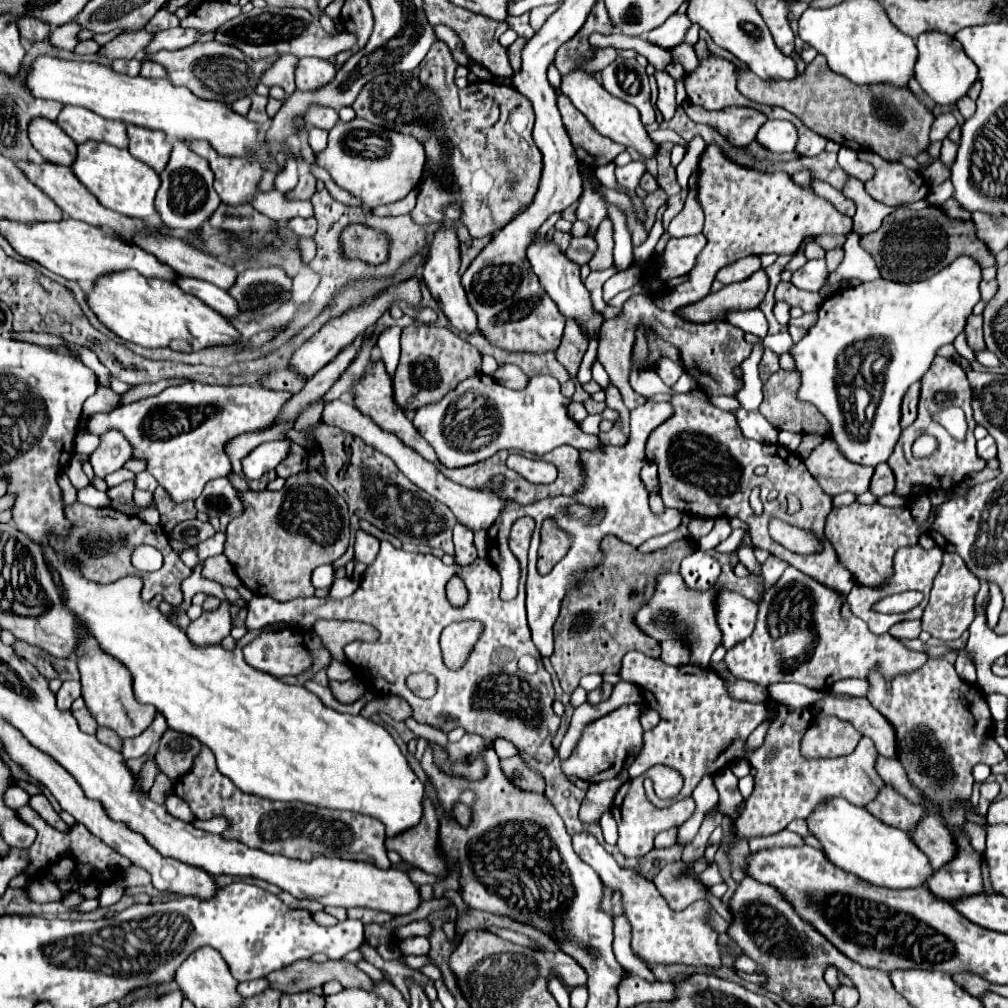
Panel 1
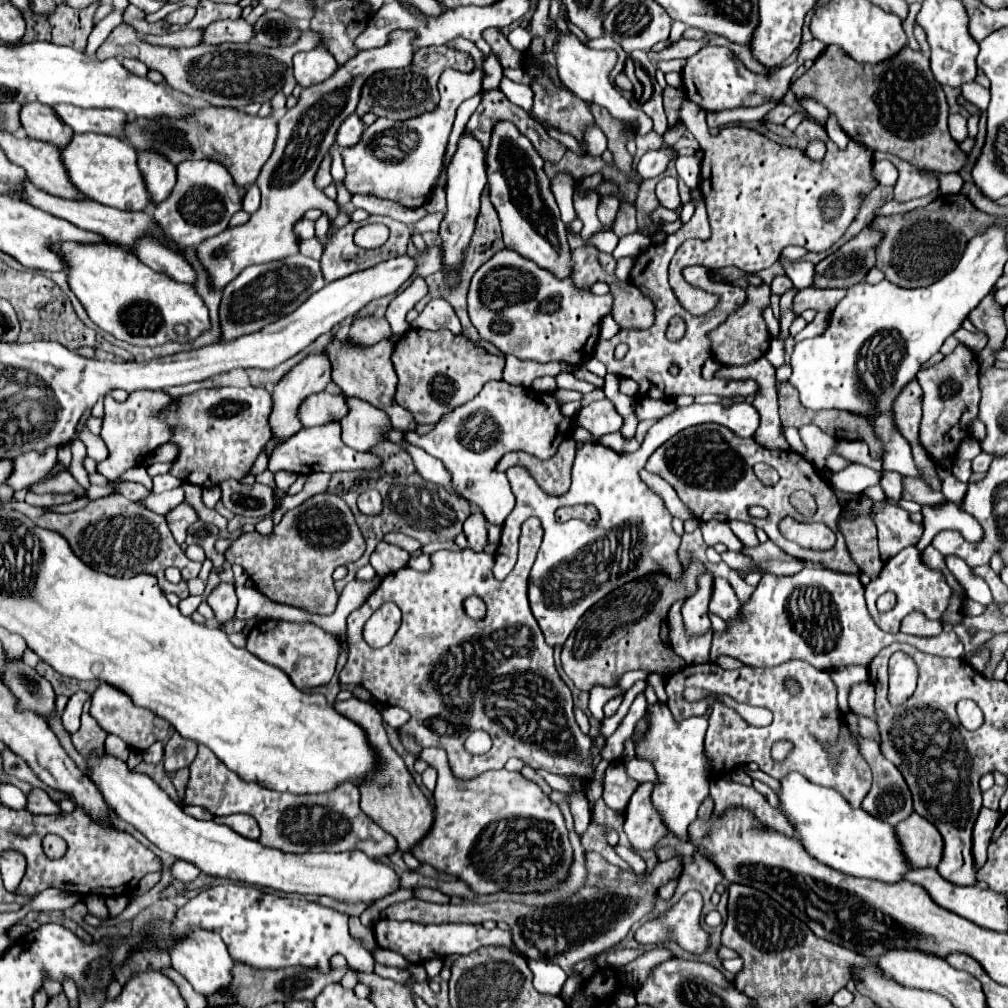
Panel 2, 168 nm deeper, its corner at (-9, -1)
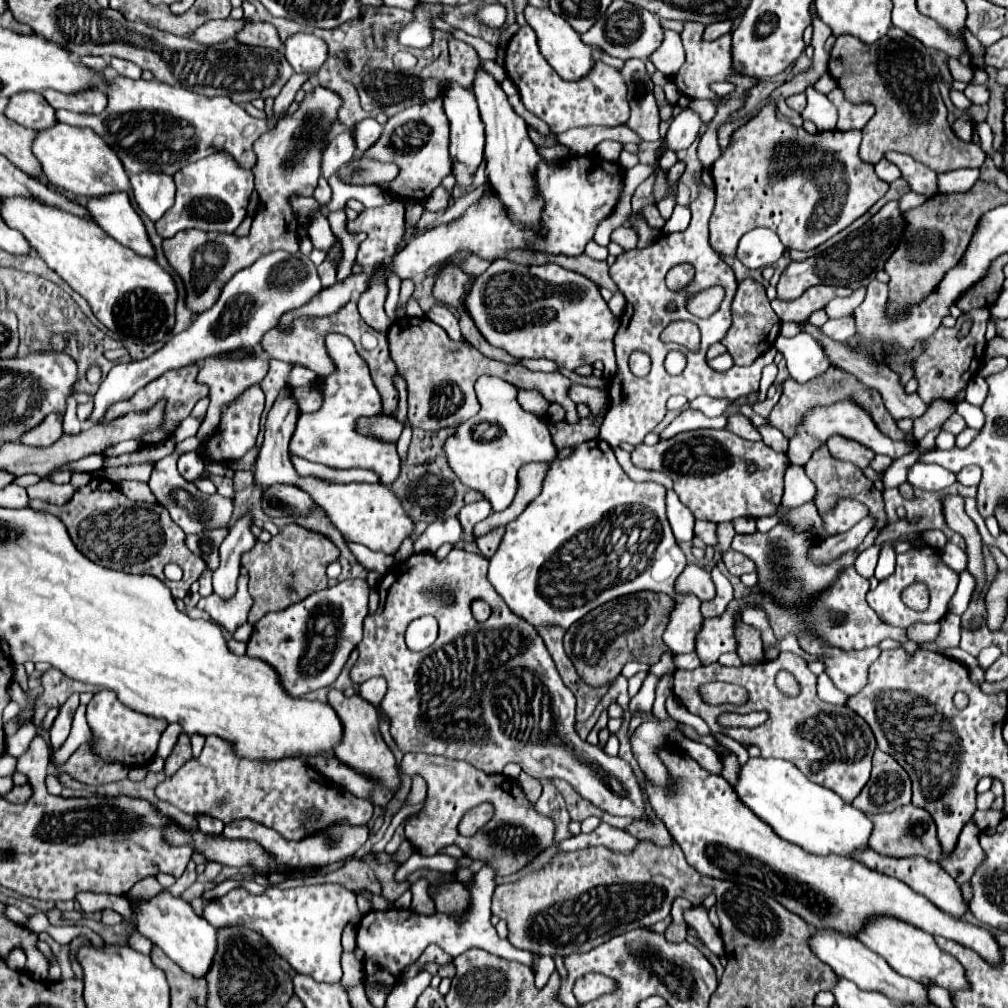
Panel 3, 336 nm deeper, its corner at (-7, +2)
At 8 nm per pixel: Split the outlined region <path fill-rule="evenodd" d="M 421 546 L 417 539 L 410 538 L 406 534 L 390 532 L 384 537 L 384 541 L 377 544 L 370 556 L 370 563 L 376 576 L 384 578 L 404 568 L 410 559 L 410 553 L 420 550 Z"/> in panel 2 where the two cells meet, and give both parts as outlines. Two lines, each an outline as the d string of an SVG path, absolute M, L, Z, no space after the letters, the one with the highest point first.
M390 532L384 537L384 541L392 546L397 546L407 553L415 552L421 549L421 543L417 539L410 538L406 534Z
M381 541L377 544L375 551L371 553L370 563L373 566L376 576L384 578L392 572L404 568L410 559L407 551Z

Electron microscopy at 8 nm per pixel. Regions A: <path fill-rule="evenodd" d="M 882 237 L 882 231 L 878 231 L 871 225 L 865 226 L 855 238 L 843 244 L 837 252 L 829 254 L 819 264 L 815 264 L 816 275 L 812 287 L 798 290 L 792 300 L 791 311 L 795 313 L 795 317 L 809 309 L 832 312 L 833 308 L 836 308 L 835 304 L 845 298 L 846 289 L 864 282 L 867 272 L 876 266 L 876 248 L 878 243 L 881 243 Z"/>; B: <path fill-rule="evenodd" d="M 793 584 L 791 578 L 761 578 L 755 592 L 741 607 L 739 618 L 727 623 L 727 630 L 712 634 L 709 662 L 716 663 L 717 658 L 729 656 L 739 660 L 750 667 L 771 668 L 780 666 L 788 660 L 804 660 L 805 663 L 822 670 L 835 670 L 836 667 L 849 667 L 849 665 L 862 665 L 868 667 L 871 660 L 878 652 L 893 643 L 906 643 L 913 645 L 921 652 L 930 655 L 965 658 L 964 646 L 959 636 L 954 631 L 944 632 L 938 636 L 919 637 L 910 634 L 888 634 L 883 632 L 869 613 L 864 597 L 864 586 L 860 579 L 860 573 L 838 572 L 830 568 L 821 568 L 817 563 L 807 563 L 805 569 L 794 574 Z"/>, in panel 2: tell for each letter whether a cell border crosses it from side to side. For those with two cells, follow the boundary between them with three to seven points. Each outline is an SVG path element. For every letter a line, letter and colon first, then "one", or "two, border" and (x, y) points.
A: two, border (811, 287), (828, 287), (845, 289)
B: one

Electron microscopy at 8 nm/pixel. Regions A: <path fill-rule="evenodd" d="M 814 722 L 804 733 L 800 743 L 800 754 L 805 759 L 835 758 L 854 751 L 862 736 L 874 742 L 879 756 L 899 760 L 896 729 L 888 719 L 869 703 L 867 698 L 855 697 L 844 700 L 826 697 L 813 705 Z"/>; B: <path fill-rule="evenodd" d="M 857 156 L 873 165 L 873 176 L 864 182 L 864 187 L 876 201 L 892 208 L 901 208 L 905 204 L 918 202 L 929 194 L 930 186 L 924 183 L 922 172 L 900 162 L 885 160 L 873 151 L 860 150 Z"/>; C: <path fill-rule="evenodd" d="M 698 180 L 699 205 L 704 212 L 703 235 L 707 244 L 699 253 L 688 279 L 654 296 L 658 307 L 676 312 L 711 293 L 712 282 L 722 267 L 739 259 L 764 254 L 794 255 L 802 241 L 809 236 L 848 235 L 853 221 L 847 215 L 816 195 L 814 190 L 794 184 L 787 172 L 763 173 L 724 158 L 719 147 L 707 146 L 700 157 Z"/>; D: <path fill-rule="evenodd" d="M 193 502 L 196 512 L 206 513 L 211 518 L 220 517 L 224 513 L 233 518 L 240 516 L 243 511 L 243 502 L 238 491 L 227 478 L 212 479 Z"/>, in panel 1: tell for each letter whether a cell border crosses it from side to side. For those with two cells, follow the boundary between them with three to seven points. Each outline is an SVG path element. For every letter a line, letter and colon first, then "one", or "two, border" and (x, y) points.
A: two, border (815, 717), (834, 715), (837, 718), (842, 718), (847, 720), (862, 735)
B: one
C: one
D: one

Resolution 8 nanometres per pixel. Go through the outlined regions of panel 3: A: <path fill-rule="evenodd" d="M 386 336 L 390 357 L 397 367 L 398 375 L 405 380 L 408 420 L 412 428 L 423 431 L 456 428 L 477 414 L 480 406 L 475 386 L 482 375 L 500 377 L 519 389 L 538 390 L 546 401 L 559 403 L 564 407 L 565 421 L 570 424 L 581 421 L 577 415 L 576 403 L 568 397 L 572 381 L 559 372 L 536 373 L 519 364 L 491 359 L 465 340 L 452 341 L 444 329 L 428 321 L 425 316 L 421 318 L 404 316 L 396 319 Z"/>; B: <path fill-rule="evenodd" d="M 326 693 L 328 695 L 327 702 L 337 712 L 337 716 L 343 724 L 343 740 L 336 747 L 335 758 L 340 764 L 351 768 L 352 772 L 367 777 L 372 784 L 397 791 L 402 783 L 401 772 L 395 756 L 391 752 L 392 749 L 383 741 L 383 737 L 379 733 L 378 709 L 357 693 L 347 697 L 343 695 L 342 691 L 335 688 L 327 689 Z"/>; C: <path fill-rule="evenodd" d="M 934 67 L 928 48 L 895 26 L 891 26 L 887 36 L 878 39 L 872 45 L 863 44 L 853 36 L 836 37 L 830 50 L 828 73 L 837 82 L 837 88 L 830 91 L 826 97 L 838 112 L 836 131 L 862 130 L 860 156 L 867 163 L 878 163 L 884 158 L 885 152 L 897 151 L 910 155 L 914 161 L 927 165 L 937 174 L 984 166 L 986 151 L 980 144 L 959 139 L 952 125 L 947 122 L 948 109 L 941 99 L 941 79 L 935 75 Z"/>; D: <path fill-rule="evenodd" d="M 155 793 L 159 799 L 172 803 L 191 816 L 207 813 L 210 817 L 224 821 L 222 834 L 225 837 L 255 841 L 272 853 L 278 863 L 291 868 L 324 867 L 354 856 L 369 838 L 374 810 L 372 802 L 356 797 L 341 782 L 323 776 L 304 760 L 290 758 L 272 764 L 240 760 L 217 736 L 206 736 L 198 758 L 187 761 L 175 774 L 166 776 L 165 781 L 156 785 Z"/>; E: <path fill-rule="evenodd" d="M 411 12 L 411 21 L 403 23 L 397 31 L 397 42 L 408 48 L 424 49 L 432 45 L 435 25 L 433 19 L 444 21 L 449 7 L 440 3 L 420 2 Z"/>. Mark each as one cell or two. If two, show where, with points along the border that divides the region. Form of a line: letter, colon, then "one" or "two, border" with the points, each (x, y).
A: one
B: one
C: two, border (838, 87), (843, 97), (853, 104), (868, 103), (873, 108), (874, 112), (862, 130)
D: two, border (224, 824), (234, 818), (247, 817), (292, 840), (300, 840), (337, 823), (368, 827)
E: one

